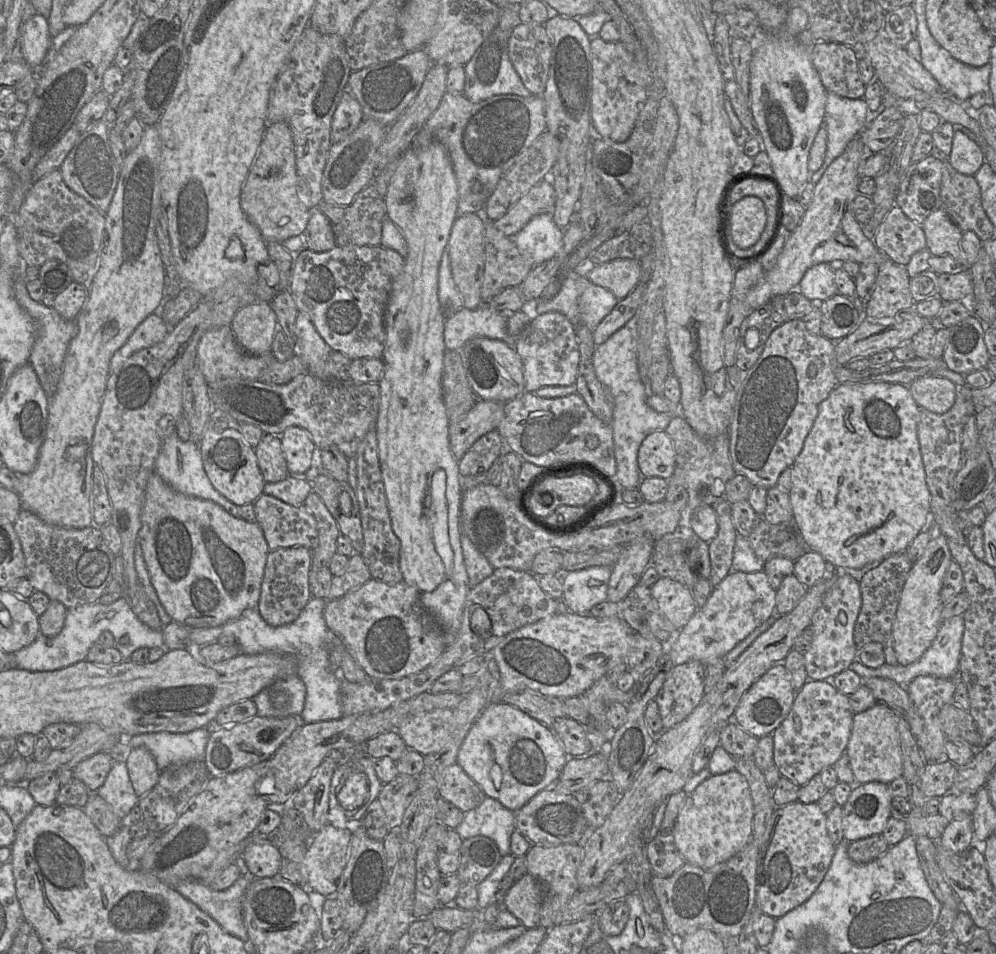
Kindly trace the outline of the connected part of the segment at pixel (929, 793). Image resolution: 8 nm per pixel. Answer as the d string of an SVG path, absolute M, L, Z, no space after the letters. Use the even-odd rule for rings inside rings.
M950 760L926 763L921 776L921 789L926 798L941 798L953 785L958 766Z

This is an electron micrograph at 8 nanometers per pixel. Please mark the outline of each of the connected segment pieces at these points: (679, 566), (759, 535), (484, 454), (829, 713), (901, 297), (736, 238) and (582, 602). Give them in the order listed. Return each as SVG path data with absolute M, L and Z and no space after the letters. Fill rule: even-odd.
M685 522L672 533L662 536L653 545L651 565L660 577L670 578L689 588L700 579L710 579L709 543L700 539Z
M758 516L747 539L756 557L764 563L774 557L796 561L808 550L793 521L774 525Z
M496 430L480 437L458 461L461 477L483 476L494 461L506 450Z
M807 680L796 693L788 715L772 733L774 765L781 777L801 787L826 767L833 766L845 753L851 735L853 716L849 697L840 693L832 684L832 680Z
M883 258L870 300L865 304L867 318L885 320L898 312L914 307L910 291L910 277L906 266Z
M746 196L729 210L727 225L729 243L740 248L753 246L760 238L767 215L763 201L756 196Z
M592 566L559 574L563 585L561 609L588 615L595 605L607 600L611 571L609 566Z

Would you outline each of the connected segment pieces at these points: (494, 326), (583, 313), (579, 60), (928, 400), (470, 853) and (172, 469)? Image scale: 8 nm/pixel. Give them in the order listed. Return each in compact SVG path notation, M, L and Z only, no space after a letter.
M481 304L476 309L460 308L445 319L444 344L447 350L459 350L469 340L486 337L501 340L514 348L516 337L507 332L509 313Z
M573 270L561 272L558 277L561 277L561 286L552 298L525 301L522 310L531 320L539 314L556 311L565 315L575 326L585 325L594 330L619 301L608 289L593 284L585 275L579 275Z
M557 15L548 18L544 24L552 43L552 56L546 87L541 97L545 104L546 130L560 140L557 159L550 173L550 180L555 190L553 220L564 229L570 222L571 215L576 212L580 190L584 179L587 162L590 162L590 143L596 137L591 121L592 64L590 42L588 36L575 18Z
M927 375L913 381L909 390L920 408L944 414L955 402L957 387L944 377Z
M475 836L463 840L456 872L462 885L477 887L498 865L502 858L493 840Z
M176 433L171 434L161 446L155 462L155 472L174 490L187 496L212 501L234 517L240 517L240 506L220 494L207 477L200 453L200 442L182 441Z

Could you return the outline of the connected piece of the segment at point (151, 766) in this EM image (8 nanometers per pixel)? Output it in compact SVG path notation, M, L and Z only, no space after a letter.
M144 747L131 748L125 762L138 798L144 797L157 784L160 770L151 752Z

